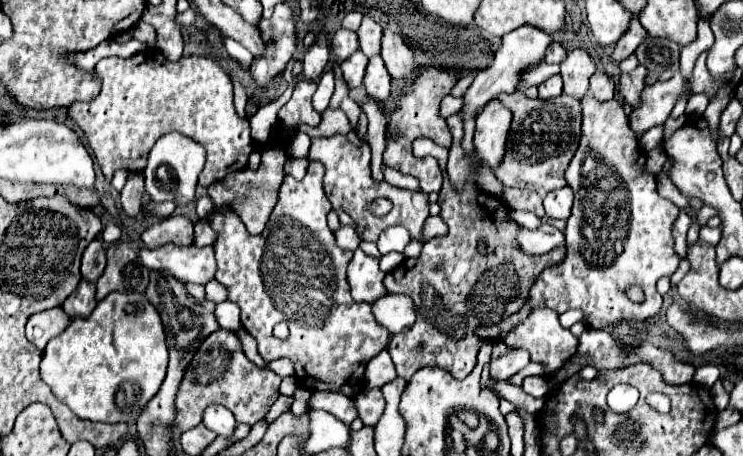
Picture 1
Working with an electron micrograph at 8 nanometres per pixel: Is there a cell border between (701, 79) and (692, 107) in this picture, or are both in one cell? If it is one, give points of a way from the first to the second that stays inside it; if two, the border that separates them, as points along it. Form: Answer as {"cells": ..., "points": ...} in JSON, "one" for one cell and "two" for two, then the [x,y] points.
{"cells":"two","points":[[692,94],[704,93],[707,94],[710,97],[710,99]]}

